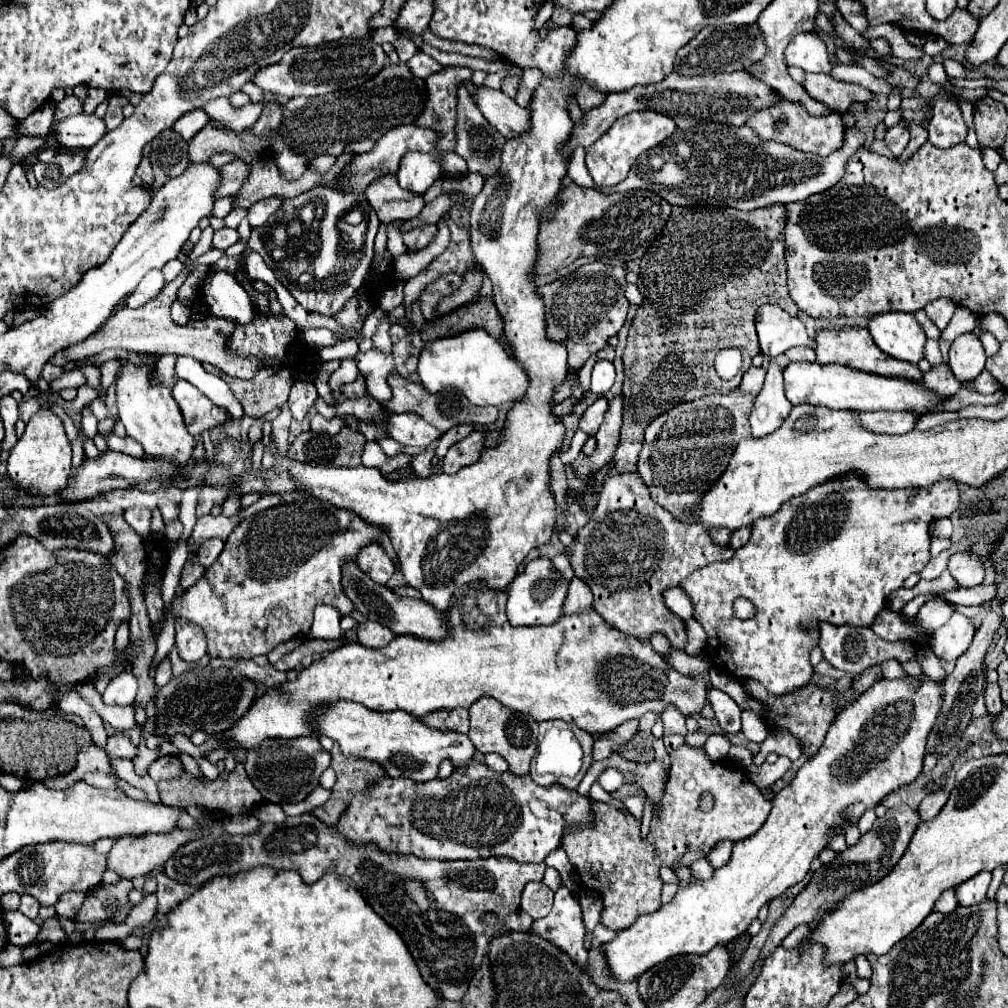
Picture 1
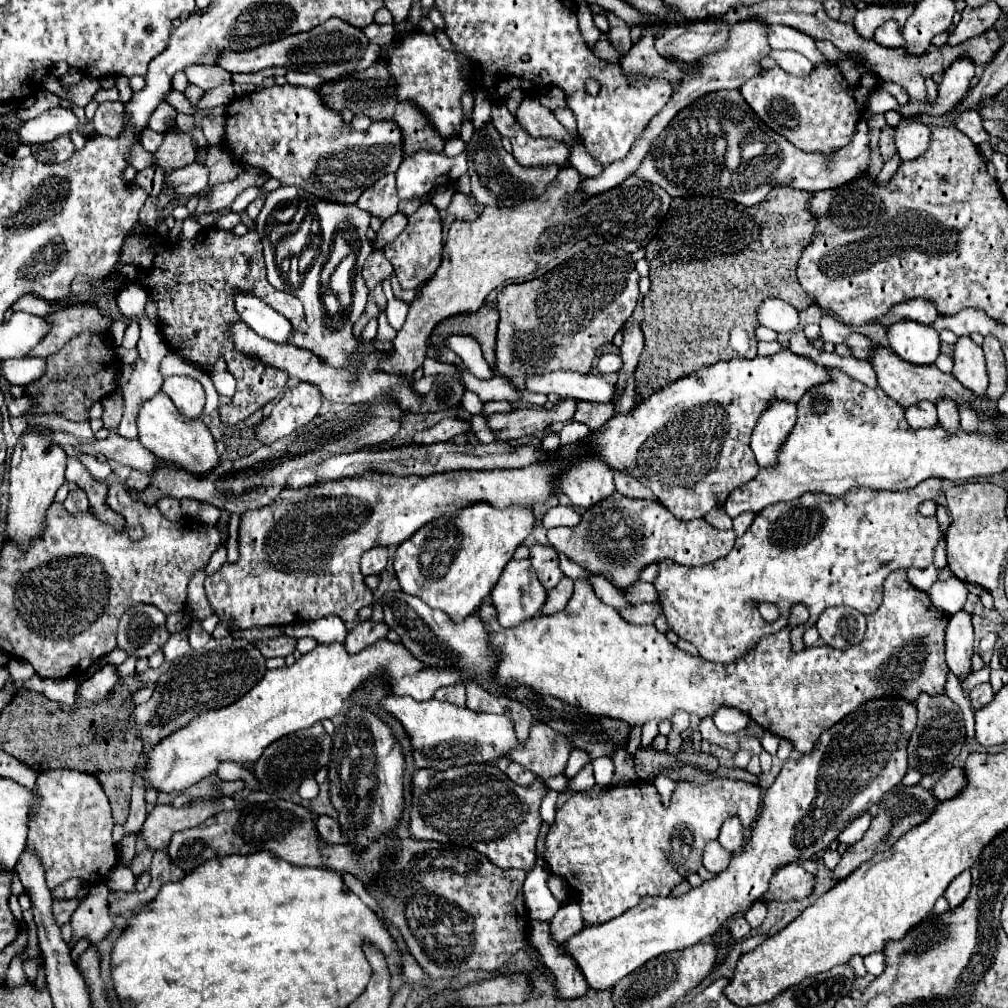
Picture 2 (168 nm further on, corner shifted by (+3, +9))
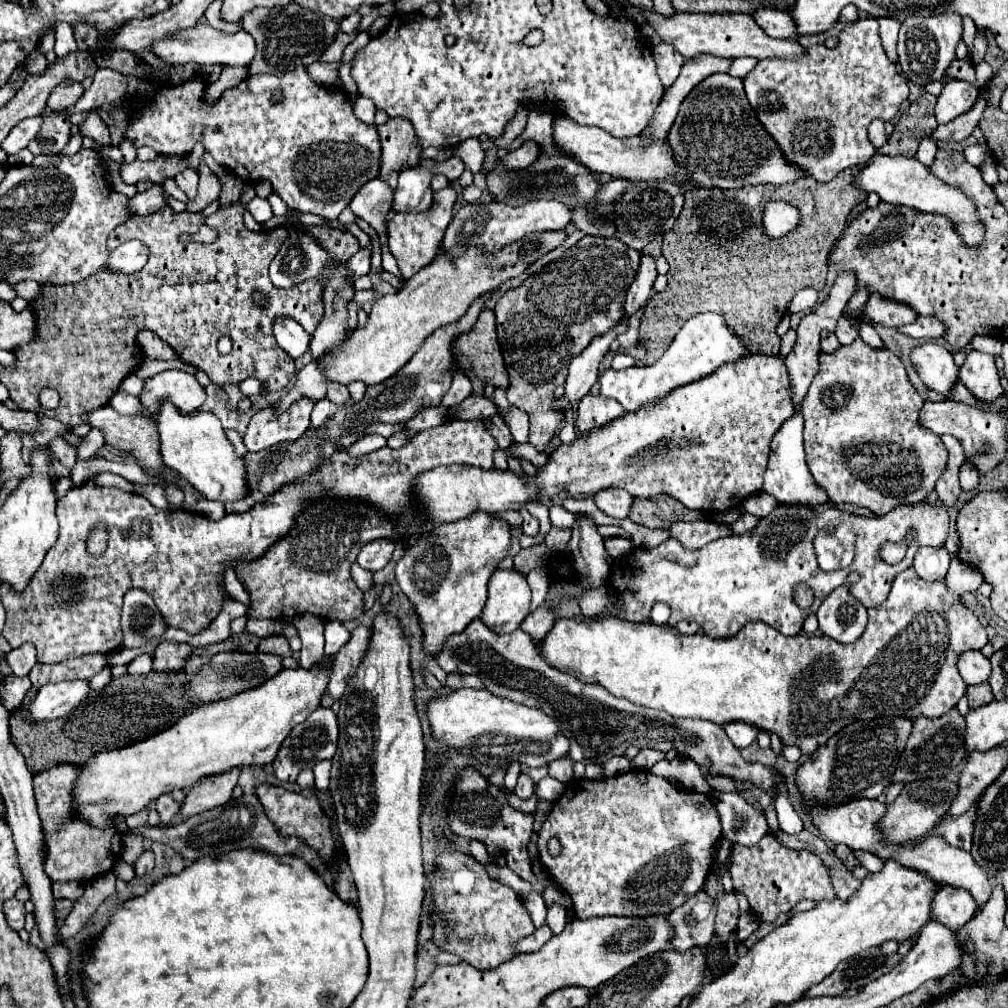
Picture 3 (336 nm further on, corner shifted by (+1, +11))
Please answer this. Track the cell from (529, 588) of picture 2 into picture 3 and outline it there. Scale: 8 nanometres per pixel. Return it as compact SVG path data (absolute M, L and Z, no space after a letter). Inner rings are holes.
M497 568L489 580L489 598L481 618L489 628L509 634L531 612L531 588L525 574L515 568Z

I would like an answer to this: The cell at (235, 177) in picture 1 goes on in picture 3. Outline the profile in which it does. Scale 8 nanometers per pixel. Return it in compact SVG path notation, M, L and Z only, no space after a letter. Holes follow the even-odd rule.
M153 184L147 192L141 192L137 194L135 198L129 200L131 204L131 214L133 216L147 216L147 214L153 214L157 210L161 210L165 204L167 204L167 190L163 184Z

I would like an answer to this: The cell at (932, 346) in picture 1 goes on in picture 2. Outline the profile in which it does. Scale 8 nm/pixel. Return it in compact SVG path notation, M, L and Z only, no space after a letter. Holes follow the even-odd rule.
M965 404L959 408L959 416L961 416L961 428L965 432L973 432L979 428L979 418L975 414L973 408L965 408Z

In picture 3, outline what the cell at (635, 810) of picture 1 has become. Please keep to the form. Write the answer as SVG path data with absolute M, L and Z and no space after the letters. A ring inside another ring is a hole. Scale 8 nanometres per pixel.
M563 756L563 758L557 758L549 764L549 776L561 780L561 782L569 782L573 778L573 760L571 756Z

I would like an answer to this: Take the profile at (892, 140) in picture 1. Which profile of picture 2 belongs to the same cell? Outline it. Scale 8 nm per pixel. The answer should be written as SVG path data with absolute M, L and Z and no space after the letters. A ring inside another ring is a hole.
M903 122L897 126L897 150L901 160L911 160L917 158L925 152L925 148L929 148L929 140L931 140L931 130L921 124L921 122Z

